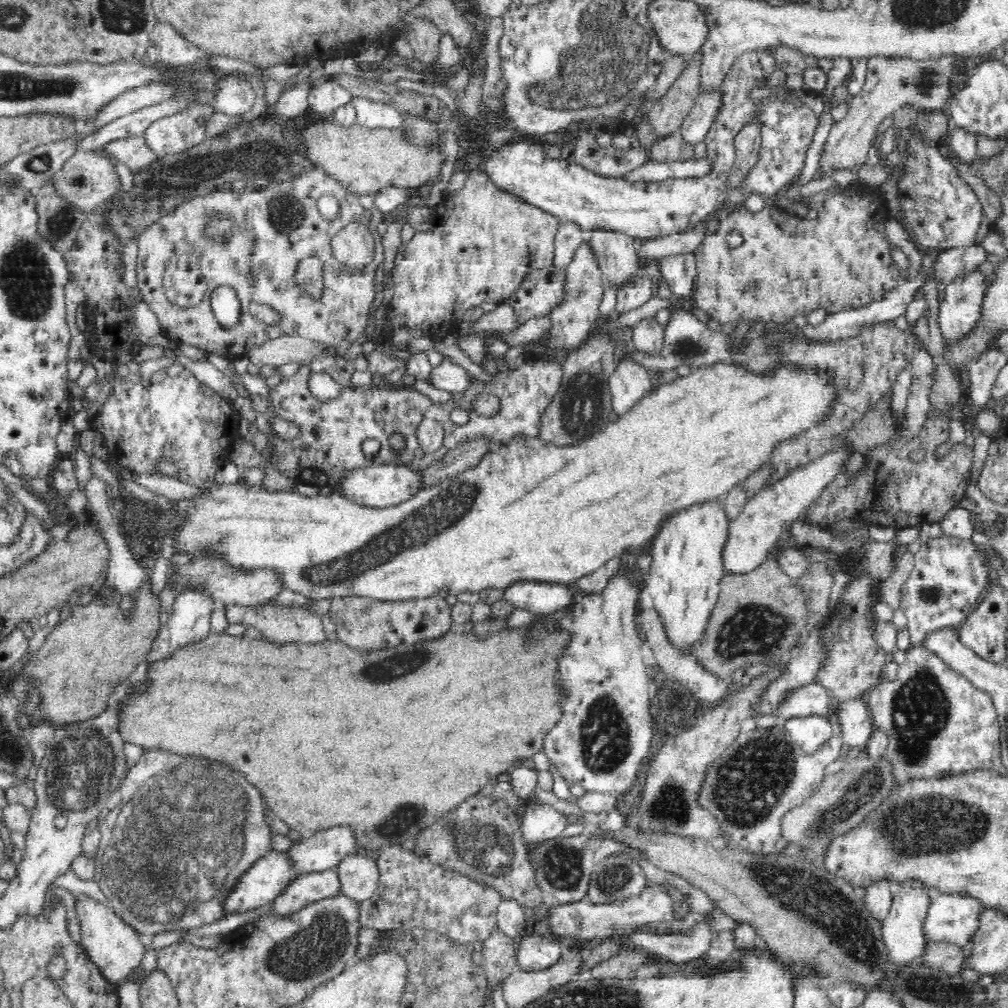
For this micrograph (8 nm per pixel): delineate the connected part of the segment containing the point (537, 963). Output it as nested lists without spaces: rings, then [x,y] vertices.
[[[540,930],[519,937],[516,947],[518,968],[527,971],[538,972],[550,968],[560,960],[562,954],[558,941],[542,935]]]

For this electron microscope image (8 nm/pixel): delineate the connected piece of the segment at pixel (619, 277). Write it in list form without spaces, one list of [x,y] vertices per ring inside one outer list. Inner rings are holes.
[[[605,230],[588,232],[587,238],[608,288],[620,291],[646,274],[634,238]]]

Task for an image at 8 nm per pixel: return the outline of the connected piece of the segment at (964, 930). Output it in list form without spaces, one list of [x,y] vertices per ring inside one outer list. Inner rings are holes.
[[[936,893],[928,908],[924,935],[930,941],[950,941],[961,947],[972,944],[985,908],[974,896]]]

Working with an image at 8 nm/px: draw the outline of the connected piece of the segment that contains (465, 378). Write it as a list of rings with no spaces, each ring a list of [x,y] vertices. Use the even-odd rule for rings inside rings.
[[[444,359],[440,365],[432,368],[430,384],[434,388],[445,390],[452,394],[463,393],[474,384],[474,375],[459,364]]]

